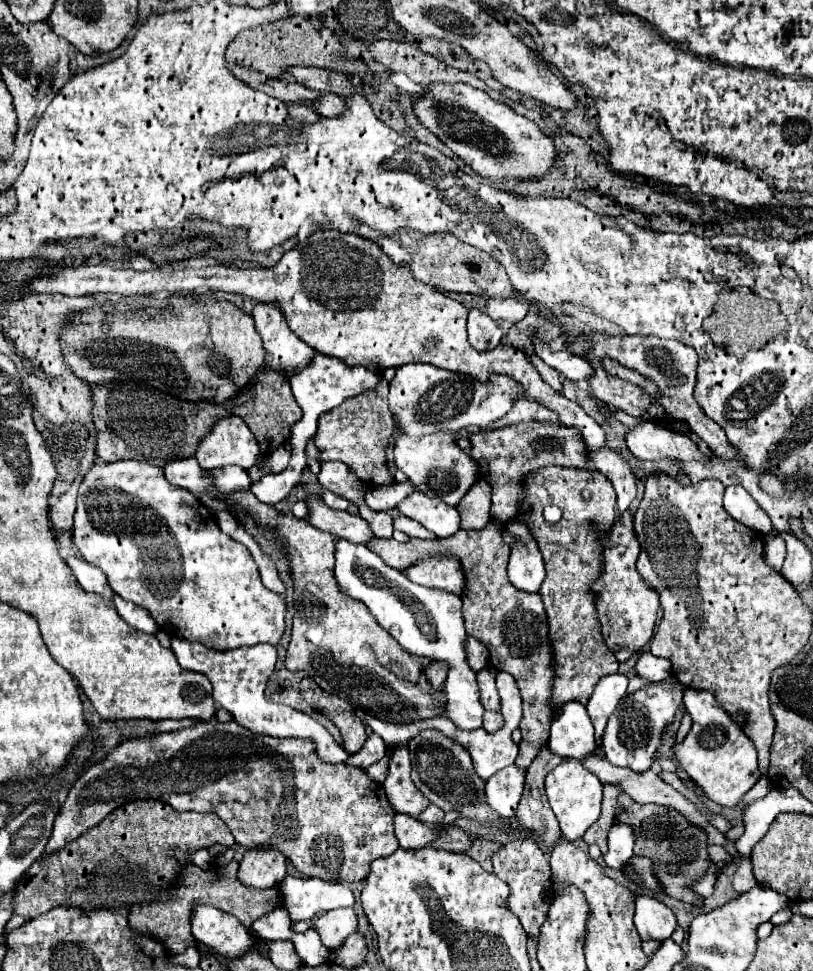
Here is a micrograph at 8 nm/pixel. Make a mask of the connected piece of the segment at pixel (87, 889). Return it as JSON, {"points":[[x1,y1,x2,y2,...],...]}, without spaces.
{"points":[[140,799,130,801,128,805,120,805,120,809,112,811,104,821,86,833,82,833,76,841,68,843,64,849,48,855,46,859,36,861,32,867,26,869,24,877,16,883,14,893,14,913,22,917,38,917,48,913,52,907,62,903,70,903,72,907,80,907,82,911,92,909,118,909,118,907,132,907,134,903,152,897,158,889,168,889,174,885,180,869,188,863,188,853,198,849,208,849,212,845,234,845,234,837,226,823,212,813,178,813,164,801,154,799]]}

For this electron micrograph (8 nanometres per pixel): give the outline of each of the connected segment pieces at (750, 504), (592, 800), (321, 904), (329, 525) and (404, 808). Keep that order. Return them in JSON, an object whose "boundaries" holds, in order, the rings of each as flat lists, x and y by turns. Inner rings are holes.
{"boundaries":[[[730,485,724,491,724,509,742,525,760,531,760,533,770,533,772,523,768,513,760,509,760,505,752,499,752,495,742,487,742,485]],[[564,759,558,767,550,769,548,775,546,775,546,797,548,797,550,809,554,811,558,823,560,823,562,835,566,839,570,839,570,841,576,841,600,817,602,783,580,761,576,761,576,759]],[[287,875,279,889,292,921,312,919,318,911,352,907,354,895,344,883,326,883,318,878,295,878]],[[310,495,306,499,306,505,308,505,306,519,316,529,328,531,346,541,362,545,366,545,372,539,372,531,368,529,368,523,360,515,350,515,346,511,330,509,318,495]],[[398,747,392,753,384,791,396,813,418,817,430,805,430,801,416,789,410,779,410,755,406,747]]]}

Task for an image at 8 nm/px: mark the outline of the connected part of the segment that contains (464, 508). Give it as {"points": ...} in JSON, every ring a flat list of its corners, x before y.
{"points":[[478,479,476,485,464,495,464,501,456,505,460,511,460,527,462,529,484,529,490,517,490,485,484,479]]}

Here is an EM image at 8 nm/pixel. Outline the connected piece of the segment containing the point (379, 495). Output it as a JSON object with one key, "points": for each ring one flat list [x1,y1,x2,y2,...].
{"points":[[410,481,396,483,390,487,374,487,366,491,366,505,374,511,388,511,394,505,398,505,402,499,406,499,414,491,414,485]]}

